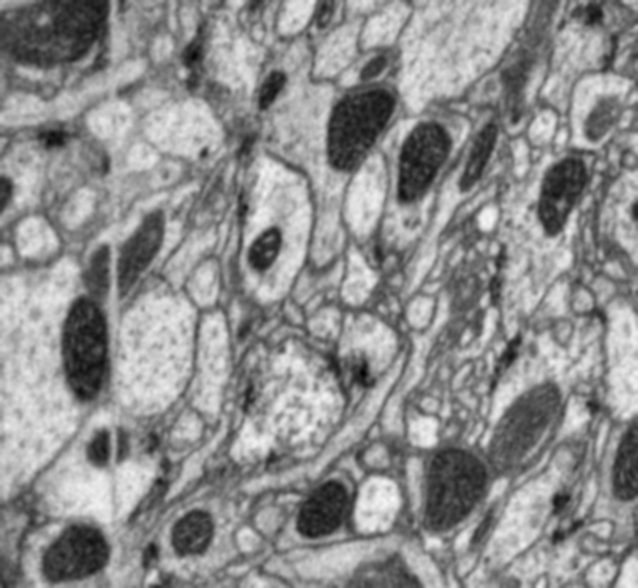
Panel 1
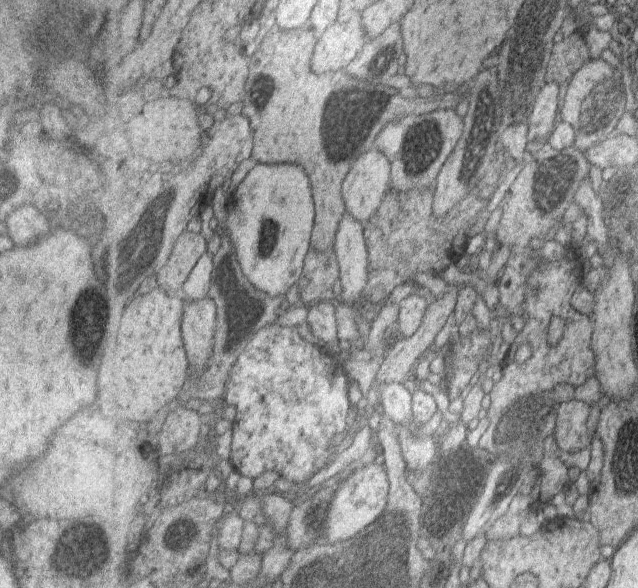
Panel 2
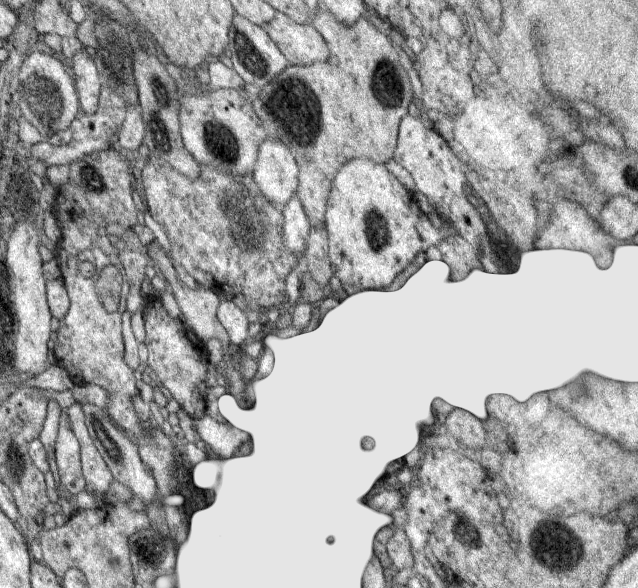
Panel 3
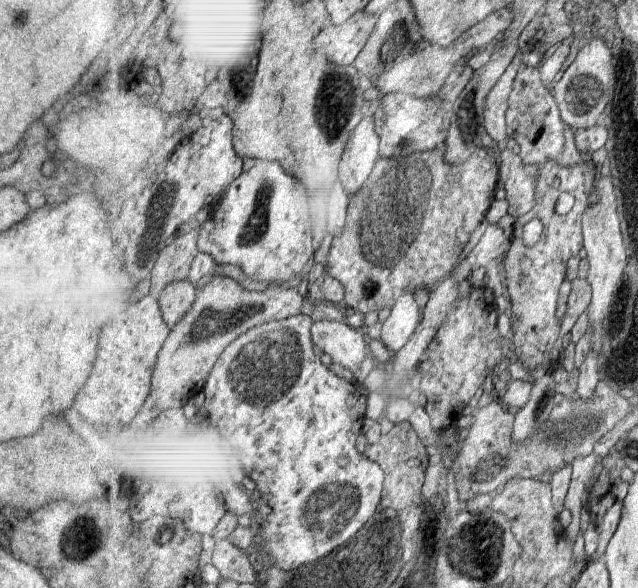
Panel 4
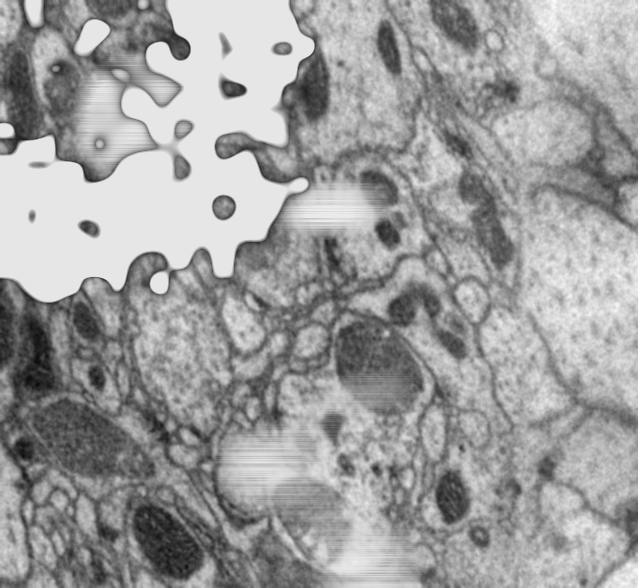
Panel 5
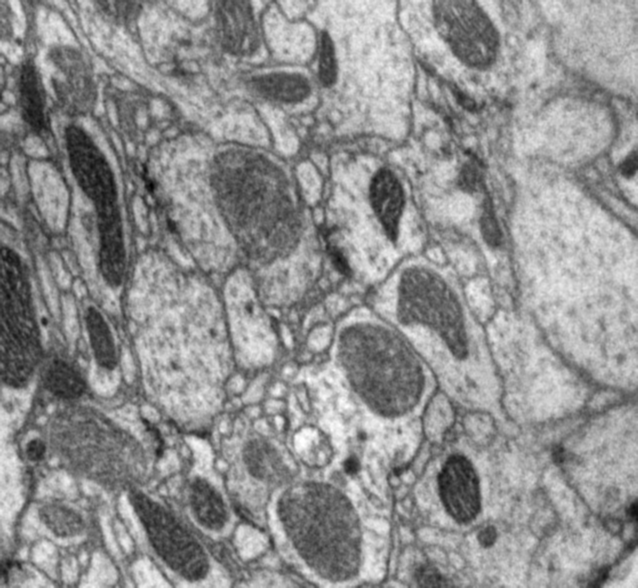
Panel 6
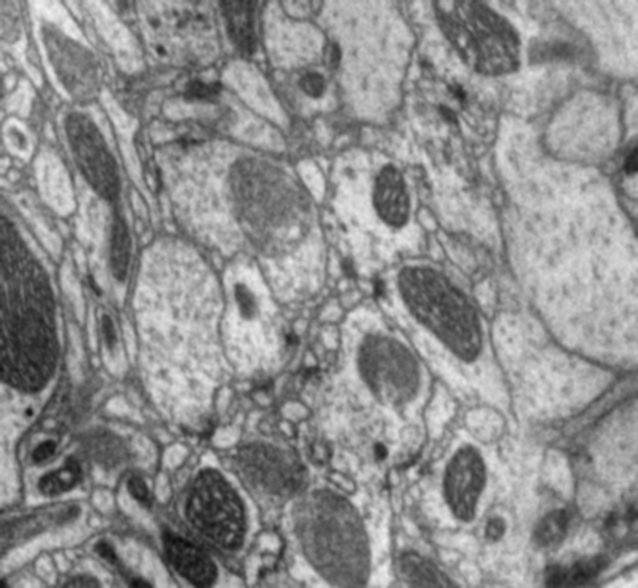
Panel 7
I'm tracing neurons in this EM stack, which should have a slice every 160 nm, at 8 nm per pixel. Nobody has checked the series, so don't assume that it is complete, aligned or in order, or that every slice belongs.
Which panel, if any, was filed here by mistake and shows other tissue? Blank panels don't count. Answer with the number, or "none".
none

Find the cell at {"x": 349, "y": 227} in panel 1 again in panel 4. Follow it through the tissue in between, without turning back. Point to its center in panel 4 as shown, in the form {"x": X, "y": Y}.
{"x": 360, "y": 152}

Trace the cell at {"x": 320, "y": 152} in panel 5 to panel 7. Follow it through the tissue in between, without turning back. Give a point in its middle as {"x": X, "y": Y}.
{"x": 370, "y": 45}

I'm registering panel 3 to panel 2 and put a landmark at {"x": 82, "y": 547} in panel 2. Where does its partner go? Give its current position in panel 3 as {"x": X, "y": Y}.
{"x": 555, "y": 547}

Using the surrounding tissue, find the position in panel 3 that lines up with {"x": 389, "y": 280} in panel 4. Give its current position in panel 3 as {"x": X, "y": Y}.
{"x": 248, "y": 280}

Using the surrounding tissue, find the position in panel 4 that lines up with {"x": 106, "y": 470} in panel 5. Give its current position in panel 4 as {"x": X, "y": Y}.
{"x": 531, "y": 470}

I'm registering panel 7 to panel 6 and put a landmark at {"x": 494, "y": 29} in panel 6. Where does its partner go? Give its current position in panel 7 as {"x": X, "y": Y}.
{"x": 494, "y": 29}

